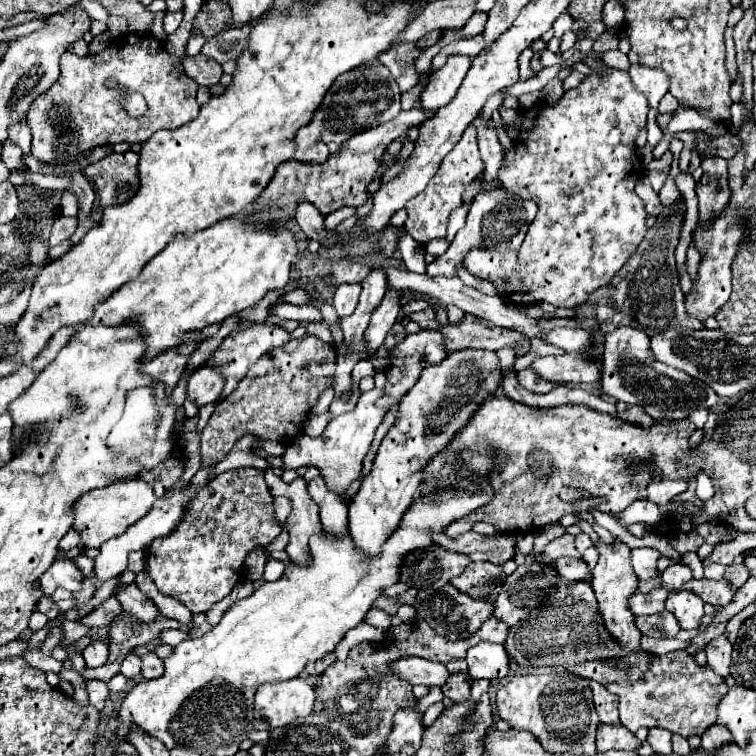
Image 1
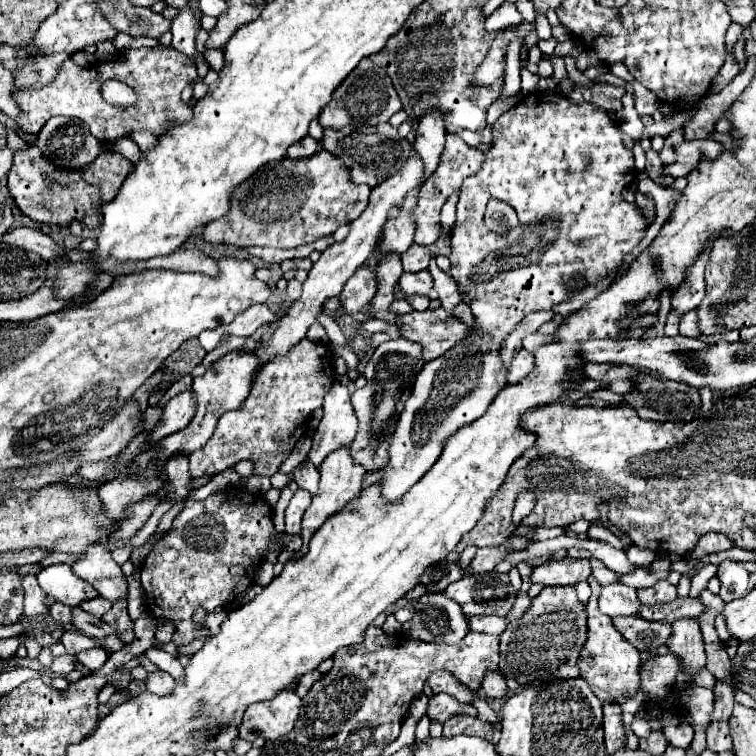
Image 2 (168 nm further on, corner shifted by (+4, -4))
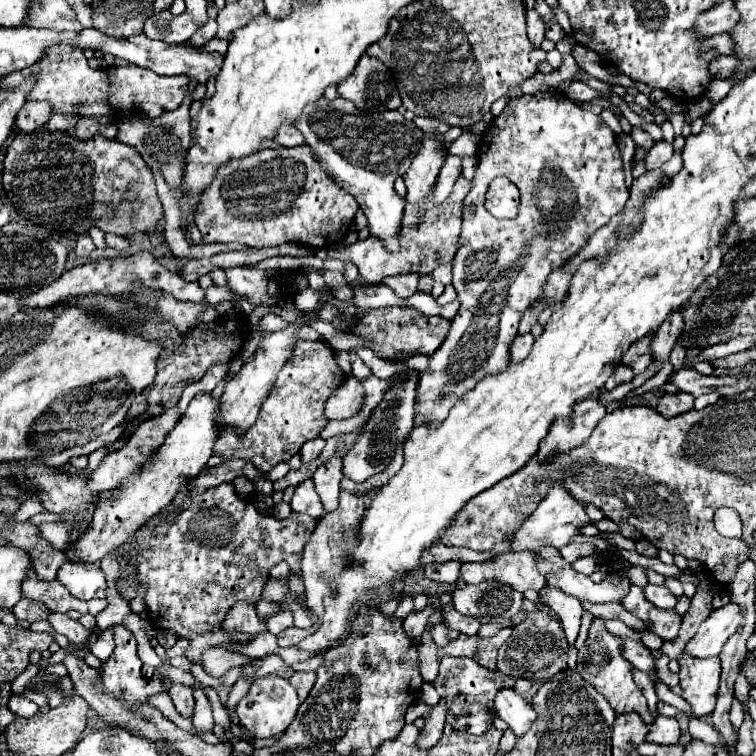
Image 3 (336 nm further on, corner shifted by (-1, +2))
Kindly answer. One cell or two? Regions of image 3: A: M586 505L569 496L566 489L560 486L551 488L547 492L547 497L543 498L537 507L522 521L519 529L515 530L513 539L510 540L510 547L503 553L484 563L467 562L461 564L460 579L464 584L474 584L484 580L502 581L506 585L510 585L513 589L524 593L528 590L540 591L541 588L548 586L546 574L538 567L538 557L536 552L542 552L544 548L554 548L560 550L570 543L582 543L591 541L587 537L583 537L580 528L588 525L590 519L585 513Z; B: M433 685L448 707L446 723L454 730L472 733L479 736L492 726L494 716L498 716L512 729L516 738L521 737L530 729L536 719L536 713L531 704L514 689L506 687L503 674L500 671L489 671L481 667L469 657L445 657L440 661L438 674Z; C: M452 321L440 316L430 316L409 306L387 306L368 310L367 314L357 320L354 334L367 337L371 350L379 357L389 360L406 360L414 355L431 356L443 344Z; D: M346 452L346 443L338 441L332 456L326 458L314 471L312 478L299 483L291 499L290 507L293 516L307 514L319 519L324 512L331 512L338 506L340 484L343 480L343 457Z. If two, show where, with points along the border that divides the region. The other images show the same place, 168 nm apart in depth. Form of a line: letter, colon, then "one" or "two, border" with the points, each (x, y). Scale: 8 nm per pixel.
A: two, border (505, 553), (520, 551), (532, 551), (534, 553)
B: two, border (505, 687), (501, 688), (494, 696), (493, 708), (495, 714)
C: one
D: two, border (312, 478), (312, 483), (324, 511)

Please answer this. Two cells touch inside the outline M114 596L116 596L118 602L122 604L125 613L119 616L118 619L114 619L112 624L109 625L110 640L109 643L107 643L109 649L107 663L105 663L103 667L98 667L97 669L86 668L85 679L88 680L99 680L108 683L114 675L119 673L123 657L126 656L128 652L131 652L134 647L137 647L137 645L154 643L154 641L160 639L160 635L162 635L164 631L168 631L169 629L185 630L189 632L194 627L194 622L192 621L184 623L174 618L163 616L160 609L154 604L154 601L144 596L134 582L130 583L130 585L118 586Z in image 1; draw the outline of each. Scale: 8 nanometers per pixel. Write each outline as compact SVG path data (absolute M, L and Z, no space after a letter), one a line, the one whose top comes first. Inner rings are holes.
M134 582L126 586L118 586L114 596L122 604L123 611L127 615L131 615L138 619L138 621L142 621L142 623L149 623L163 616L160 609L154 604L154 601L144 596Z
M125 612L109 625L108 660L103 667L97 669L86 668L85 679L99 680L108 683L114 675L119 673L123 657L137 645L154 643L160 635L169 629L190 631L194 622L177 621L165 616L158 617L149 623L142 623Z

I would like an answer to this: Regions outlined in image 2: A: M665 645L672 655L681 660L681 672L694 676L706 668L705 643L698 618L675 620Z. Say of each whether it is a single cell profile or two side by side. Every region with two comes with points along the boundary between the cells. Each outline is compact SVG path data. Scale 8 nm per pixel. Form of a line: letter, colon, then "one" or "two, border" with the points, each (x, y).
A: one

